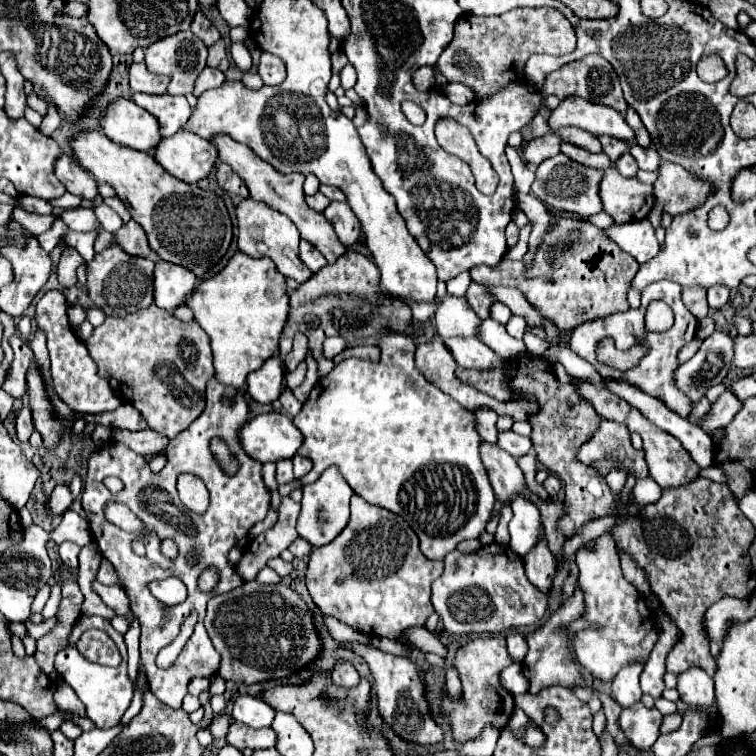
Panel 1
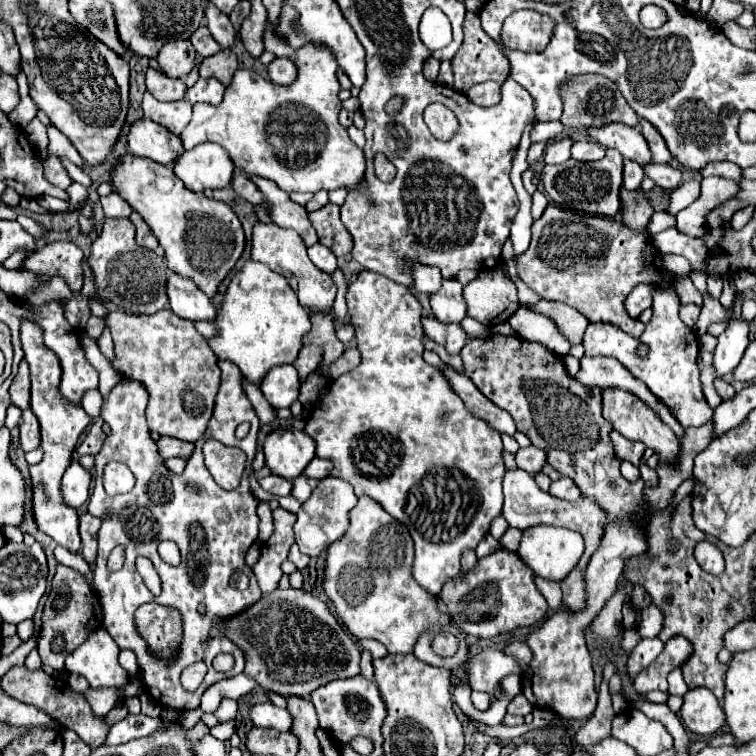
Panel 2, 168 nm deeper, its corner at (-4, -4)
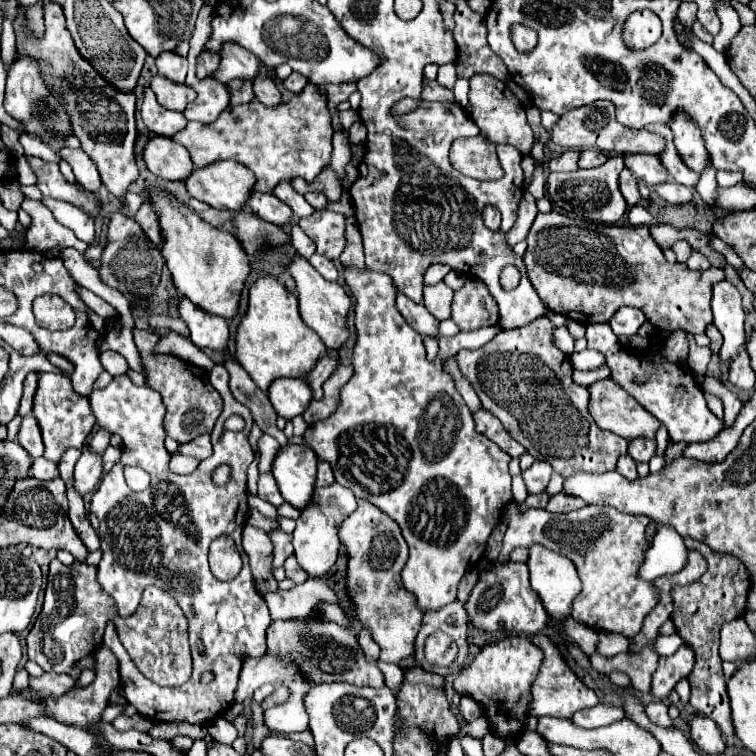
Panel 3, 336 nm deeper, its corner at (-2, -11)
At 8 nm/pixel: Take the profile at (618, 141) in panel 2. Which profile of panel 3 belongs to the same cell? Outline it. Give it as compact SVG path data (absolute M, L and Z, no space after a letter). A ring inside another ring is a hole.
M624 154L624 164L638 180L646 182L650 188L668 180L666 168L654 154Z

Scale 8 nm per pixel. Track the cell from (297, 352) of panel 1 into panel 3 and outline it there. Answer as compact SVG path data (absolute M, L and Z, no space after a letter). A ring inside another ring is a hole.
M322 356L322 358L318 360L318 364L308 372L306 382L308 382L308 386L312 388L312 394L314 394L316 400L322 398L322 384L324 384L324 380L330 378L330 374L332 374L334 368L336 368L336 364L338 364L338 362L336 362L334 358Z

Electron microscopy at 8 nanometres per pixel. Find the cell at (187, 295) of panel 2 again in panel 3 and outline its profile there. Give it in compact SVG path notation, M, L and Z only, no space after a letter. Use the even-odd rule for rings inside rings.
M186 298L178 300L178 314L186 322L190 330L190 340L198 348L212 348L212 350L224 350L228 342L228 322L222 316L214 316L208 312L202 312L196 304L192 304Z

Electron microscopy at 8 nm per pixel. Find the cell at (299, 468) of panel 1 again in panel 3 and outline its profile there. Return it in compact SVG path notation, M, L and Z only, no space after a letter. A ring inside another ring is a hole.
M318 462L318 472L316 472L316 486L328 486L334 482L334 476L332 476L332 468L330 464L326 462Z

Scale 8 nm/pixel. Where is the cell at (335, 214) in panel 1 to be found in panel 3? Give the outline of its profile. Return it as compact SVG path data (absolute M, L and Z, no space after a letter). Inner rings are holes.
M330 210L314 212L306 218L300 218L300 228L308 238L314 240L316 252L328 260L336 260L344 250L344 216Z

